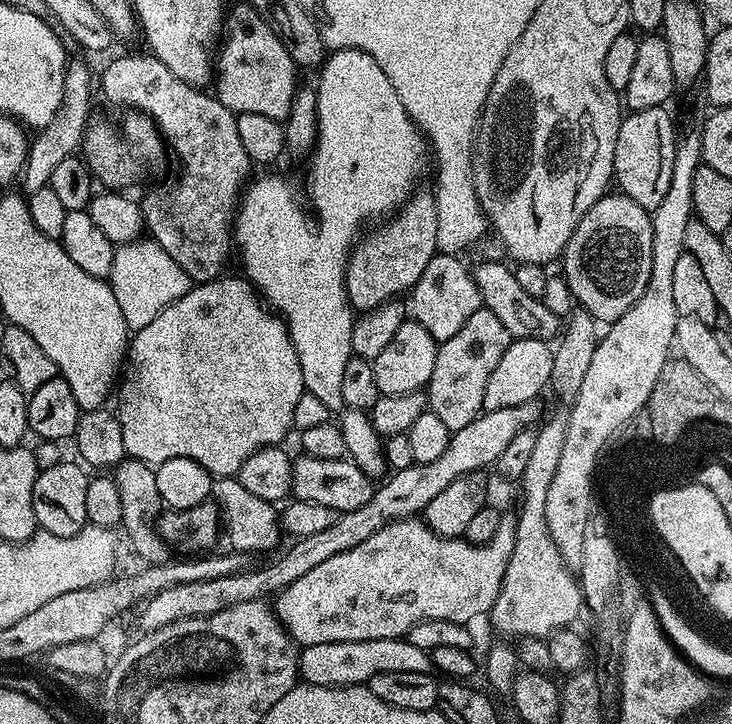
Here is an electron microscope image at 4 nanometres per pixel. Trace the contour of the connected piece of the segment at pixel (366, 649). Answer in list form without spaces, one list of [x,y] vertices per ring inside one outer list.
[[[378,638],[377,640],[355,640],[354,642],[322,642],[306,644],[299,649],[299,679],[314,686],[344,688],[348,684],[367,685],[374,674],[412,671],[413,674],[432,672],[432,658],[429,652],[414,646],[406,638]]]

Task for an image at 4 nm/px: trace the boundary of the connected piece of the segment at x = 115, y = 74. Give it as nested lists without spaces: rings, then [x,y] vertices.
[[[143,54],[144,56],[120,56],[117,60],[112,60],[104,68],[104,73],[99,73],[98,88],[104,91],[104,96],[116,108],[124,108],[123,110],[131,110],[133,112],[141,112],[144,116],[149,116],[156,124],[156,128],[160,131],[164,138],[165,145],[176,155],[176,160],[180,163],[180,173],[176,176],[173,184],[164,184],[161,188],[152,188],[145,194],[144,200],[139,201],[140,209],[144,215],[144,226],[147,235],[156,241],[158,246],[162,246],[162,250],[166,250],[166,254],[170,254],[170,258],[174,258],[174,262],[178,262],[178,266],[182,266],[182,270],[186,270],[188,277],[196,284],[205,284],[207,280],[215,280],[225,271],[224,263],[228,260],[228,251],[231,253],[234,248],[234,217],[238,207],[238,201],[246,187],[246,181],[249,179],[248,171],[254,168],[251,160],[246,154],[246,149],[242,146],[242,141],[238,139],[238,122],[236,121],[237,113],[232,112],[226,106],[222,106],[222,102],[216,99],[215,95],[209,94],[204,88],[195,88],[186,82],[182,82],[182,78],[177,78],[167,66],[162,66],[162,62],[157,56],[151,54]]]

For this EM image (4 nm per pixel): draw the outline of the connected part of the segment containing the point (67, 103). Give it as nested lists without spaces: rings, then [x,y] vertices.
[[[83,55],[80,56],[69,57],[64,71],[63,102],[55,111],[54,118],[44,128],[39,129],[29,143],[20,175],[20,183],[22,182],[24,188],[22,190],[25,193],[47,187],[55,167],[62,162],[63,158],[73,155],[83,145],[84,133],[91,119],[89,116],[92,108],[92,88],[94,92],[94,72],[92,76],[84,60],[86,58]]]

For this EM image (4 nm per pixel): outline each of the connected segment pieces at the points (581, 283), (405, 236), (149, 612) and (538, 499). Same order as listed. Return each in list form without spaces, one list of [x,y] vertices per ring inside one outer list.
[[[605,194],[578,222],[574,234],[570,234],[570,242],[566,242],[562,253],[564,281],[570,286],[573,301],[594,317],[598,322],[617,320],[646,290],[646,282],[650,278],[650,262],[652,261],[652,218],[649,209],[638,206],[638,202],[623,194]]]
[[[413,191],[412,197],[399,210],[387,217],[372,233],[369,231],[352,249],[344,285],[348,291],[349,305],[363,314],[404,295],[422,278],[422,270],[430,258],[438,255],[438,206],[431,191]]]
[[[534,399],[522,402],[522,406],[506,406],[506,410],[481,411],[480,415],[474,418],[474,422],[469,422],[467,426],[462,426],[462,430],[453,432],[446,450],[435,462],[413,462],[409,468],[395,469],[391,473],[392,477],[389,475],[383,481],[385,484],[381,488],[379,485],[373,491],[366,506],[358,506],[358,510],[339,513],[334,526],[293,539],[292,545],[273,564],[268,564],[265,568],[256,568],[253,572],[241,570],[226,578],[210,578],[210,582],[186,582],[154,594],[149,600],[144,601],[139,609],[139,631],[153,632],[162,626],[170,626],[170,622],[175,620],[218,614],[218,610],[226,610],[238,602],[269,597],[298,582],[302,574],[315,570],[320,563],[334,558],[334,554],[342,554],[342,550],[351,550],[359,543],[366,542],[366,538],[382,530],[382,526],[395,520],[419,517],[424,508],[430,506],[430,501],[437,494],[442,494],[442,490],[446,490],[450,482],[454,482],[454,478],[462,478],[462,474],[467,472],[484,472],[491,469],[502,454],[502,450],[513,441],[514,434],[518,434],[524,428],[532,428],[541,419],[540,403],[539,399]]]
[[[567,407],[560,408],[535,429],[534,450],[518,481],[520,512],[515,513],[514,554],[510,554],[510,562],[506,562],[502,590],[498,590],[498,598],[490,613],[493,626],[504,636],[547,638],[559,628],[575,625],[580,608],[582,612],[580,581],[562,558],[558,546],[554,546],[554,538],[550,538],[546,526],[546,493],[550,490],[554,470],[558,468],[558,458],[562,458],[562,446],[566,446],[568,413]]]

